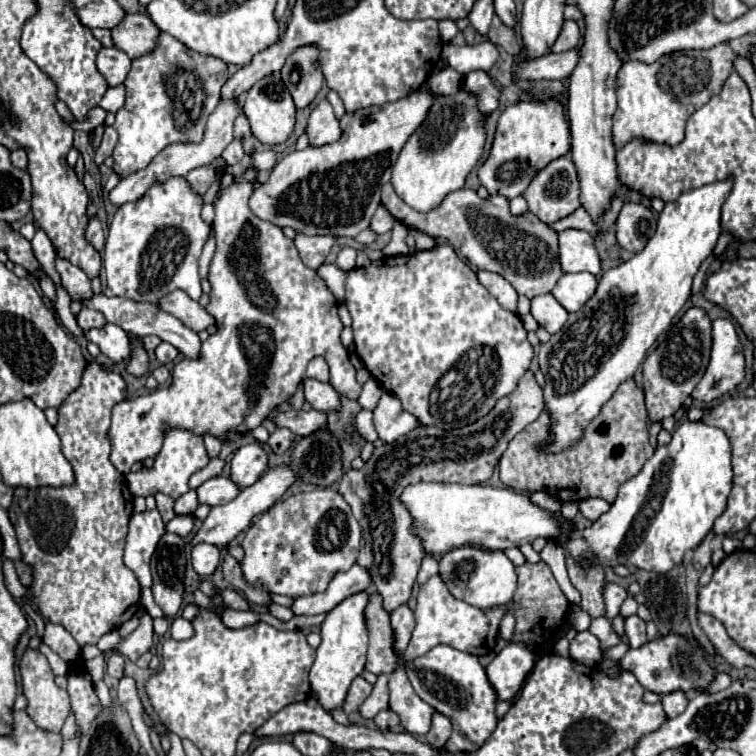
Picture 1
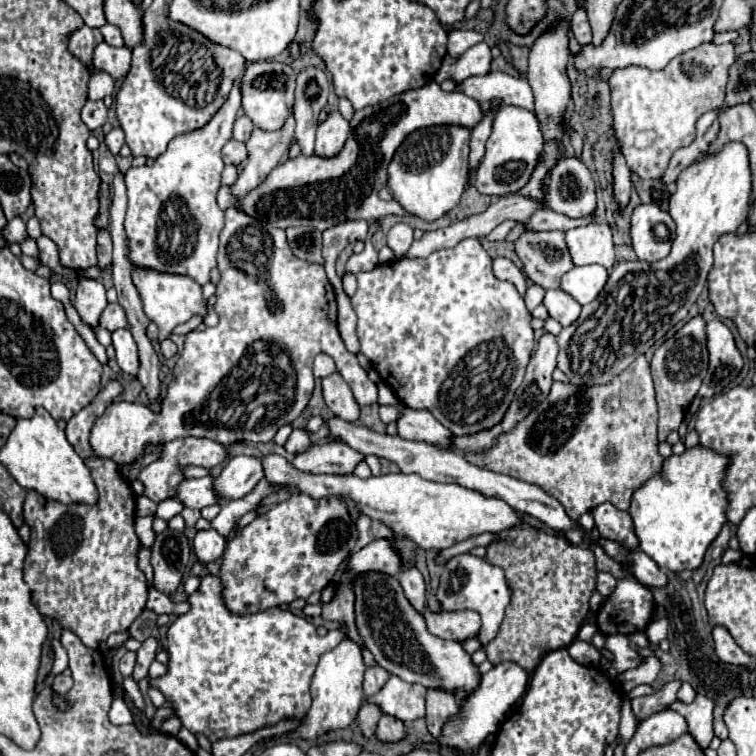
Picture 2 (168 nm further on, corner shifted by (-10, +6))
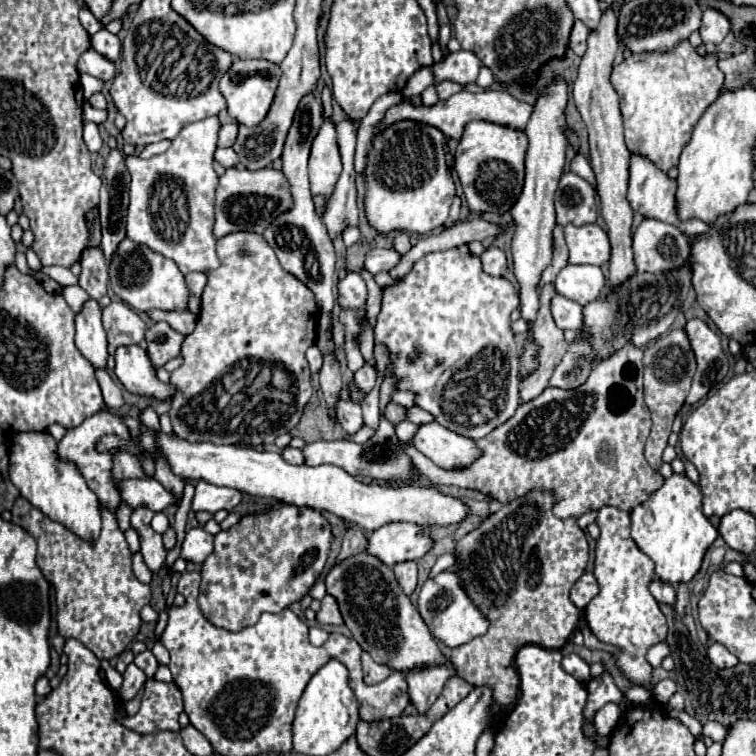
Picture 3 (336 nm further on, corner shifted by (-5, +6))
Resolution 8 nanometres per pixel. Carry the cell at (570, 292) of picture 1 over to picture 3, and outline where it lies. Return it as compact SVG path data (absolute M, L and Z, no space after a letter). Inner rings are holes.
M566 265L558 273L554 287L562 297L586 305L602 295L606 281L596 265Z

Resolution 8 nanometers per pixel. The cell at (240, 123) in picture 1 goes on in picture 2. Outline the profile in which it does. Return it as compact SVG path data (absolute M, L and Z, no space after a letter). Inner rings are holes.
M245 115L237 117L237 121L235 121L235 125L233 125L233 139L245 143L247 137L251 135L251 131L253 131L253 123L251 123L251 119L245 117Z

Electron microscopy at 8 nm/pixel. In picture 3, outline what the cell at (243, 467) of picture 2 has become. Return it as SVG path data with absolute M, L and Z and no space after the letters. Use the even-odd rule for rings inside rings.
M198 481L192 501L192 511L210 511L210 513L216 513L220 509L232 511L240 501L242 501L240 489L218 487L206 481Z

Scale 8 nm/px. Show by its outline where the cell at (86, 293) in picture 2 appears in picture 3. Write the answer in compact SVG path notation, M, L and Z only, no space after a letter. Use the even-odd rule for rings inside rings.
M88 299L82 309L74 315L76 323L76 347L80 353L94 365L94 367L106 367L106 331L100 321L102 309L96 299Z

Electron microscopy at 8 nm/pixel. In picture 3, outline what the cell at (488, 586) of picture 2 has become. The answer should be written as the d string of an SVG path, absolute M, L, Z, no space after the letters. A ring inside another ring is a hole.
M446 569L442 573L438 573L436 577L428 579L420 591L418 597L418 611L422 615L422 619L426 621L430 633L446 643L448 647L458 647L474 637L480 637L488 631L490 621L488 617L482 613L482 609L470 599L470 595L466 593L462 579L458 577L458 573L454 569Z

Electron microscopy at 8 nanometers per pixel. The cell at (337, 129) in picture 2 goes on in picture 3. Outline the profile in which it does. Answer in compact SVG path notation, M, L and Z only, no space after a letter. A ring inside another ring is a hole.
M324 121L320 127L312 151L310 151L310 189L312 195L332 195L334 185L340 177L342 171L342 161L340 161L340 149L338 149L338 139L336 139L336 125L332 121Z

